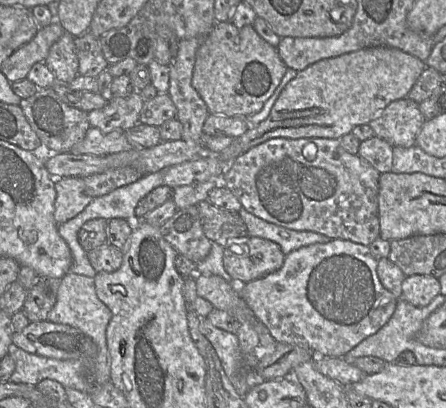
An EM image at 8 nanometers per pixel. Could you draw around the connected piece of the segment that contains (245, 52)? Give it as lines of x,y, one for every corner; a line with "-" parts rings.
231,21
216,22
196,51
192,85
206,103
210,114
249,117
259,112
273,95
286,69
277,48
260,37
252,25
237,27

